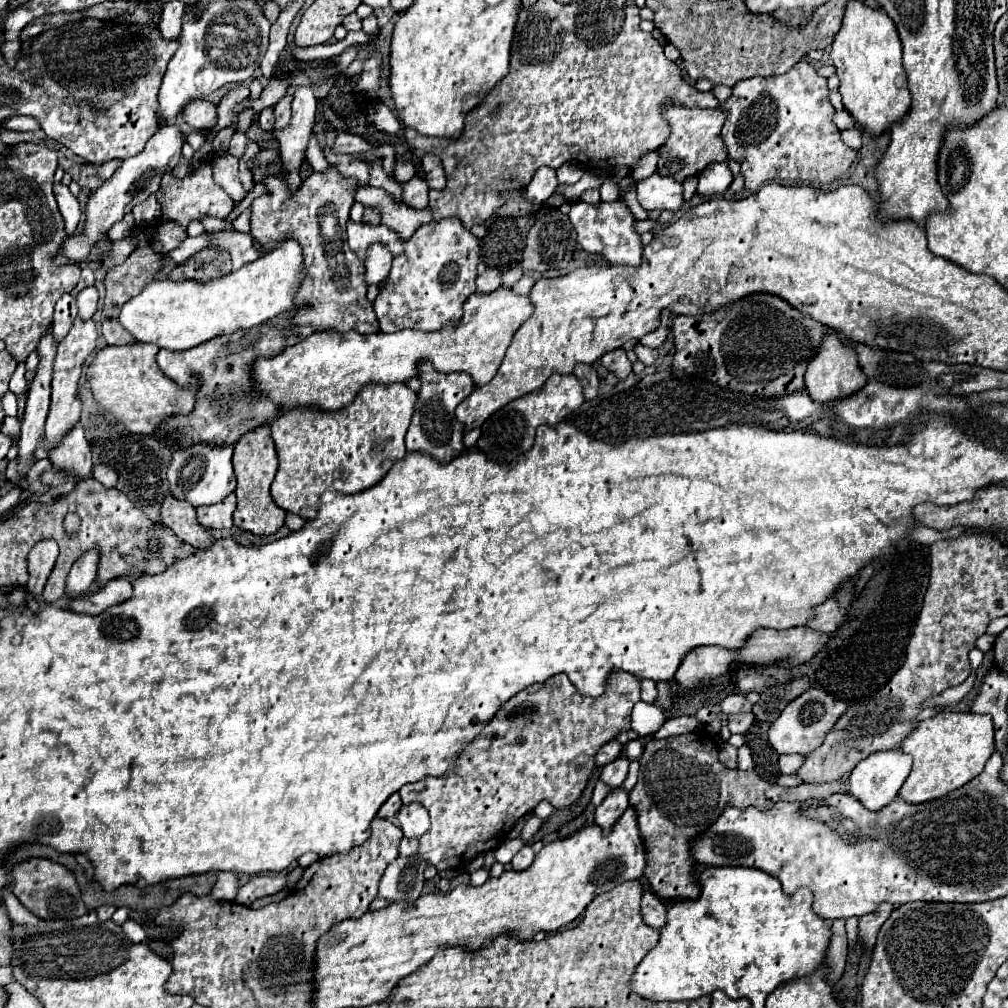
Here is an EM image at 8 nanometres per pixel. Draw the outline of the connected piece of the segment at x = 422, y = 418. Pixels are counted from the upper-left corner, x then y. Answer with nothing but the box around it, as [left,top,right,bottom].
[406,363,474,463]

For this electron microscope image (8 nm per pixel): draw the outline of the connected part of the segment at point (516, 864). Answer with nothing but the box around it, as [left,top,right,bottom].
[512,845,534,871]

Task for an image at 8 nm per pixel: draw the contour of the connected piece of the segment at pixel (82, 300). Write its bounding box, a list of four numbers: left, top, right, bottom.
[76,287,98,319]

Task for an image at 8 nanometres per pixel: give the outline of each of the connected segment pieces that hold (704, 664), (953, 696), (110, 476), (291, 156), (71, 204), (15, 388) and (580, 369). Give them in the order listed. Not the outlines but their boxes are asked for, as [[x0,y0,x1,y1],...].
[[674,647,736,687],[924,671,976,707],[92,465,116,487],[270,93,316,191],[54,183,80,235],[9,363,26,399],[574,365,600,401]]

